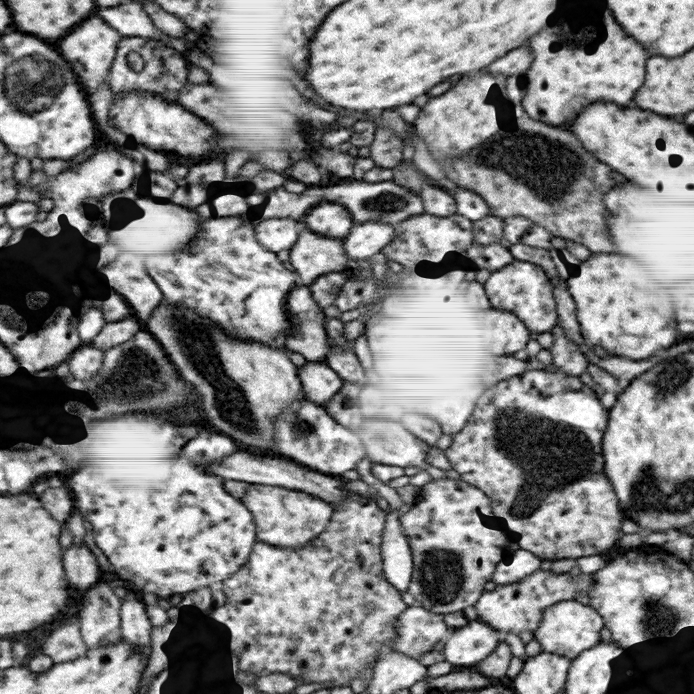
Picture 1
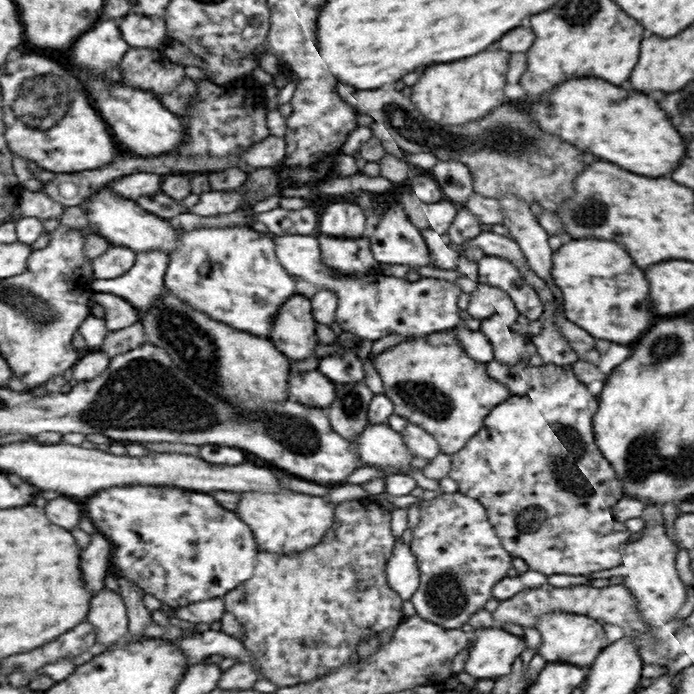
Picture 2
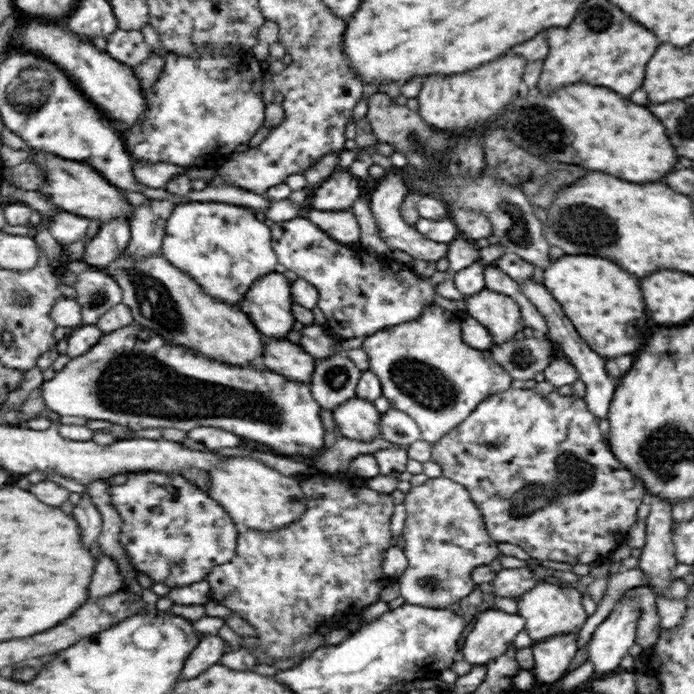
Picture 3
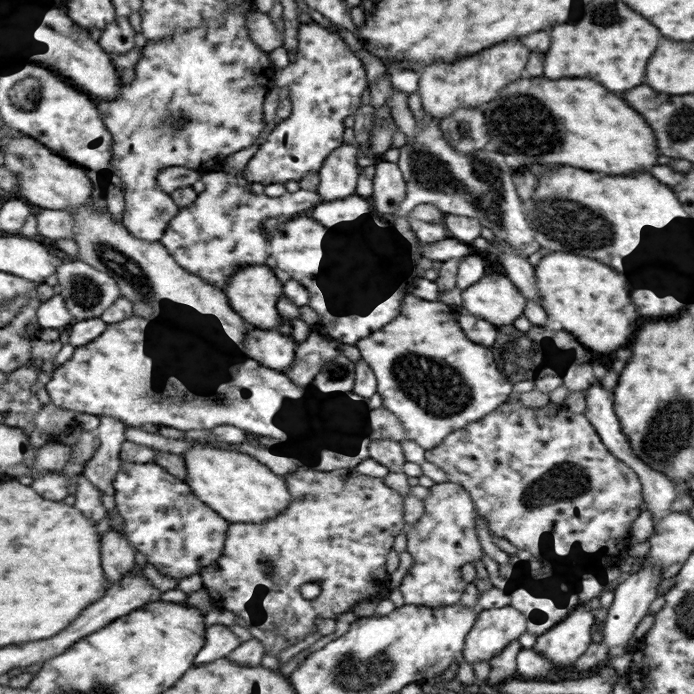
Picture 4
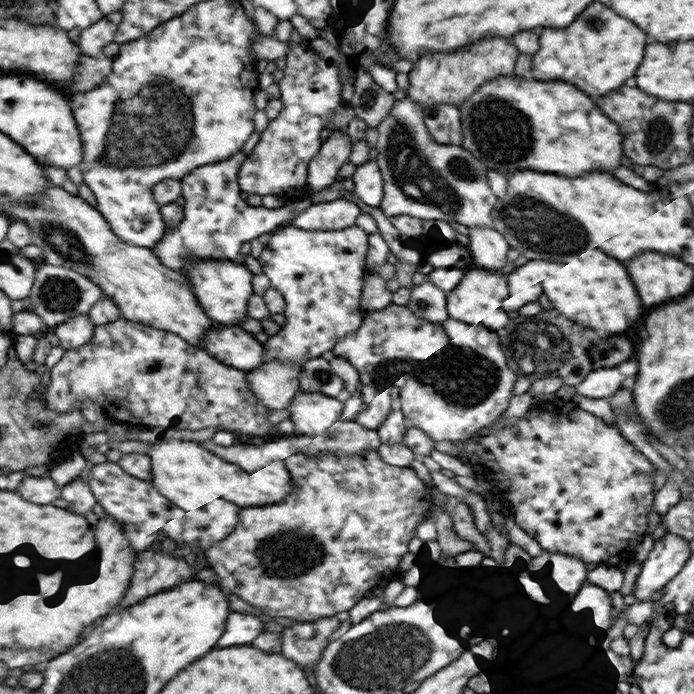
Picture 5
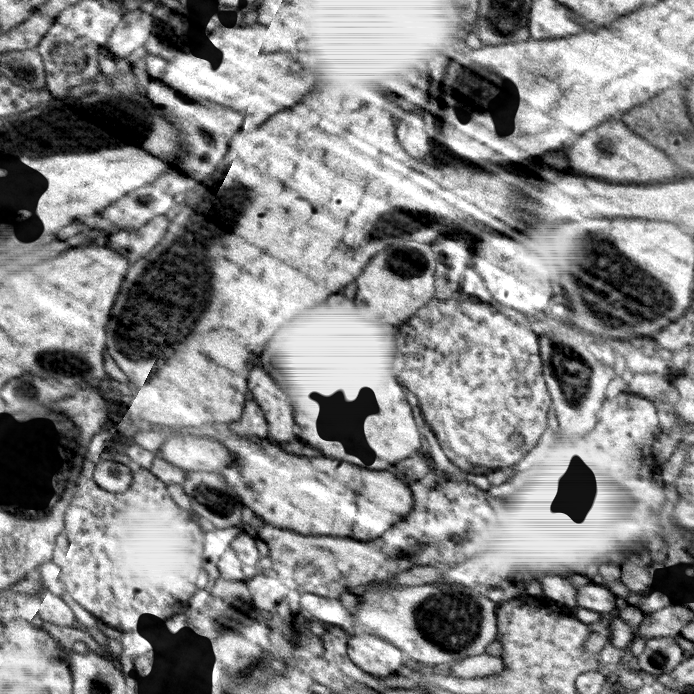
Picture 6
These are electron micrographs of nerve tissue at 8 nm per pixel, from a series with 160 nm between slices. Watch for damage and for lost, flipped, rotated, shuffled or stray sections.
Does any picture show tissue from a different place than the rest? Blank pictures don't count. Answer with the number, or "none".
6

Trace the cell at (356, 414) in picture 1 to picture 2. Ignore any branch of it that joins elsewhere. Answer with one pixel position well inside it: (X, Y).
(350, 414)

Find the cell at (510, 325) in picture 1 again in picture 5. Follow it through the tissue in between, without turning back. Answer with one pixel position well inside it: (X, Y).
(480, 299)

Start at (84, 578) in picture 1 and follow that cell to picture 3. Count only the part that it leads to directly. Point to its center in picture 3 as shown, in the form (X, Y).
(87, 512)

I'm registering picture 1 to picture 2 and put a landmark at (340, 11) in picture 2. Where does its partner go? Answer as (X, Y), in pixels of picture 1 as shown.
(350, 26)

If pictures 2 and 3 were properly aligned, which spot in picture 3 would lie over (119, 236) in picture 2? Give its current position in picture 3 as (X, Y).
(109, 221)

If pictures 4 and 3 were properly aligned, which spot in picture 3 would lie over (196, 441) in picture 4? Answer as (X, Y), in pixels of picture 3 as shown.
(196, 441)

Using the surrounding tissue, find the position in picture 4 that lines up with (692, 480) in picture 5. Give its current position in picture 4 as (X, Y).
(677, 489)

